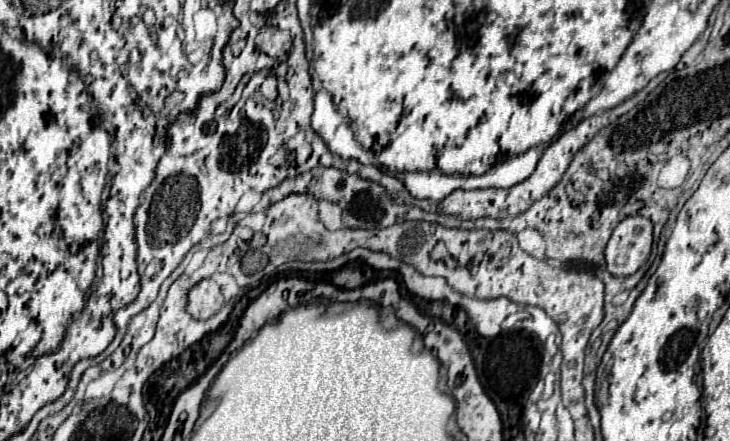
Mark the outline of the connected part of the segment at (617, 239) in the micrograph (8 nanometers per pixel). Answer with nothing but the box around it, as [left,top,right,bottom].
[605,216,653,276]

